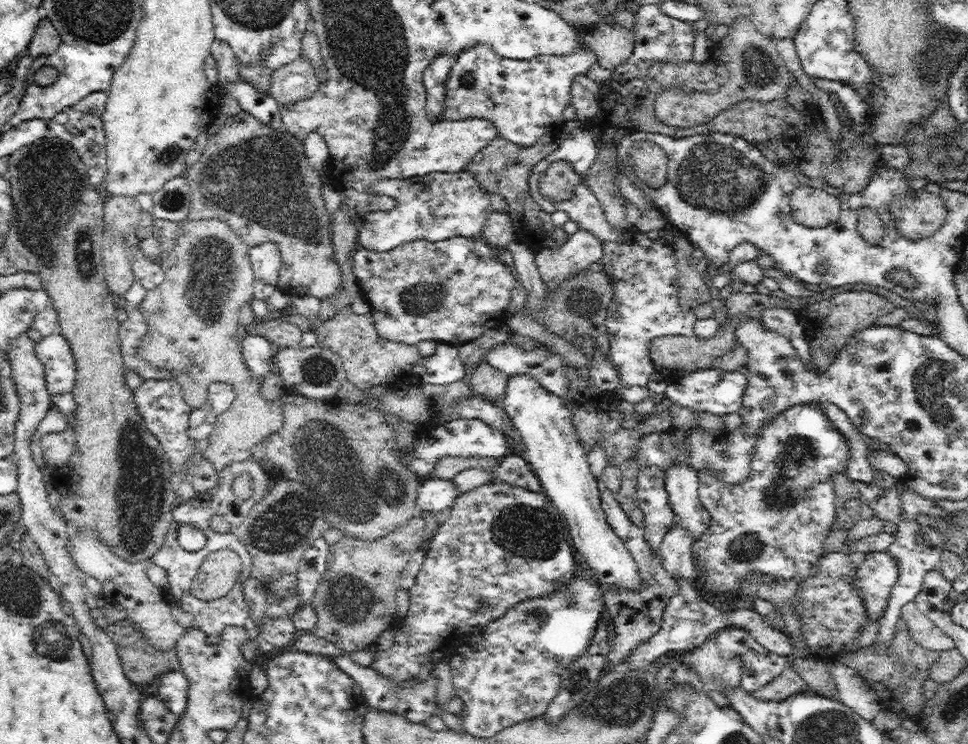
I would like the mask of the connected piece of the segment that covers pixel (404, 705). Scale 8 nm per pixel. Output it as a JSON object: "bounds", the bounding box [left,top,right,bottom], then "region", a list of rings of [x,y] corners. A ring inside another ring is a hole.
{"bounds":[332,654,437,723],"region":[[[338,654],[332,657],[338,668],[350,675],[352,679],[360,685],[361,691],[365,696],[367,705],[374,710],[390,711],[396,714],[404,715],[410,722],[422,723],[435,714],[437,707],[437,678],[432,674],[423,681],[406,681],[401,686],[390,679],[386,679],[384,675],[378,673],[374,667],[366,667],[356,664],[347,654]]]}

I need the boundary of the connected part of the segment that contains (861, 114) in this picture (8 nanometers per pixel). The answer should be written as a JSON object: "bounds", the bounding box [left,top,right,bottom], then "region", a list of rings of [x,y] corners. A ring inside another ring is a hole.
{"bounds":[810,77,870,124],"region":[[[811,77],[810,80],[812,80],[812,83],[816,87],[820,87],[820,89],[828,92],[828,94],[829,92],[835,92],[845,106],[845,109],[849,112],[852,122],[856,124],[865,124],[865,122],[868,122],[870,103],[862,95],[858,95],[856,89],[840,81],[830,81],[815,77]]]}

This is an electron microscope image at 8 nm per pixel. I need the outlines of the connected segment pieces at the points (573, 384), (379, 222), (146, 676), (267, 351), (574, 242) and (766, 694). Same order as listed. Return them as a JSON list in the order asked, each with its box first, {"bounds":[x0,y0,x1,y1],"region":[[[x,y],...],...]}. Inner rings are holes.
[{"bounds":[566,367,673,526],"region":[[[568,367],[566,370],[566,379],[568,379],[568,394],[566,400],[570,405],[570,411],[572,411],[572,425],[576,429],[579,441],[583,443],[584,447],[588,450],[592,446],[599,444],[603,446],[605,453],[607,454],[607,460],[611,460],[615,466],[622,472],[622,482],[620,491],[615,495],[616,500],[621,504],[621,507],[625,510],[632,524],[636,526],[644,526],[644,513],[639,507],[637,499],[637,477],[639,474],[639,464],[634,458],[634,452],[639,446],[640,439],[650,433],[661,433],[662,431],[670,431],[673,428],[672,416],[669,412],[662,412],[662,414],[654,414],[642,418],[638,428],[628,429],[622,426],[624,422],[624,414],[618,410],[616,397],[618,393],[612,391],[608,393],[608,396],[601,395],[602,392],[598,389],[589,376],[590,372],[588,368],[572,368]],[[602,400],[606,402],[604,410],[602,410]]]},{"bounds":[357,172,508,252],"region":[[[430,172],[429,175],[406,179],[386,178],[370,184],[374,195],[387,195],[396,200],[390,211],[366,212],[358,218],[357,247],[385,252],[413,240],[430,242],[448,240],[453,236],[480,238],[491,212],[508,212],[506,201],[482,188],[471,172]]]},{"bounds":[105,620,181,685],"region":[[[131,620],[116,622],[105,632],[116,645],[124,674],[135,685],[150,684],[165,672],[181,670],[177,650],[154,648]]]},{"bounds":[242,335,275,381],"region":[[[247,335],[242,341],[242,353],[248,371],[255,380],[263,381],[268,372],[275,370],[274,345],[260,335]]]},{"bounds":[535,230,604,291],"region":[[[578,230],[569,235],[560,248],[544,248],[535,252],[538,272],[547,291],[582,269],[595,267],[604,256],[602,243],[592,232]]]},{"bounds":[750,659,809,701],"region":[[[790,659],[788,664],[786,664],[786,668],[772,682],[769,682],[766,686],[762,686],[760,690],[750,692],[750,695],[756,697],[758,700],[780,701],[790,696],[790,694],[794,694],[794,692],[809,689],[806,681],[800,678],[800,675],[795,671],[792,660]]]}]

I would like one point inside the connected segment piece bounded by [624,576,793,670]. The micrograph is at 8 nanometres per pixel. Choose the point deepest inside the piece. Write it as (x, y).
(689, 620)

